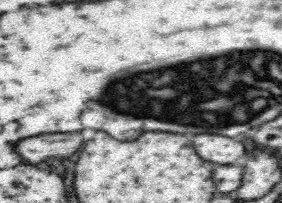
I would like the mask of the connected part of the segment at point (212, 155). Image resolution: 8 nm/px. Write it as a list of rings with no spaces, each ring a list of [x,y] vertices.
[[[195,135],[193,147],[203,161],[215,165],[233,165],[239,157],[245,155],[243,143],[223,135]]]

